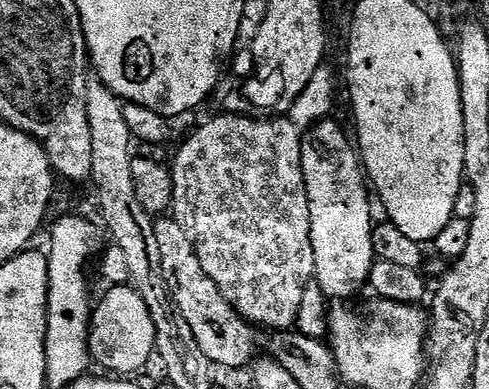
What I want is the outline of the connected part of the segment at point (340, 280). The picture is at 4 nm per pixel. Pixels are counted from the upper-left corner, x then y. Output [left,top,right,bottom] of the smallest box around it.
[302,120,376,300]

